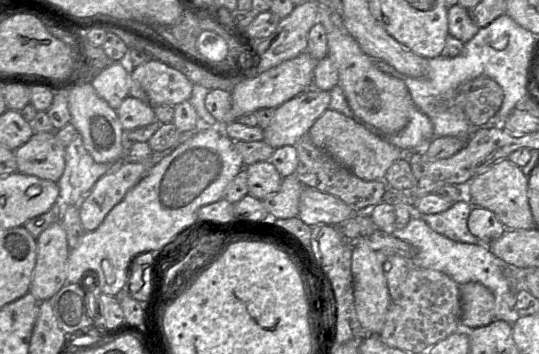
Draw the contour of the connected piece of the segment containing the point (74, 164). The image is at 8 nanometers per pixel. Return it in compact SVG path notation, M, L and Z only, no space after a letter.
M77 133L65 149L65 169L57 181L60 202L63 206L78 205L95 183L114 167L114 164L95 162Z

